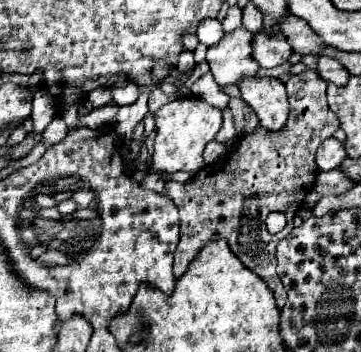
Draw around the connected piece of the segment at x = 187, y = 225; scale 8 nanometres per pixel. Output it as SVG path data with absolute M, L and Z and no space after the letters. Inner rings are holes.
M306 69L304 73L292 75L288 79L288 103L290 103L290 115L288 115L286 125L280 131L268 131L264 127L256 127L252 133L242 135L232 145L230 153L226 153L222 163L212 165L212 167L202 167L202 171L198 171L188 183L166 181L166 195L174 201L174 205L180 211L180 243L174 253L174 275L176 277L186 271L190 259L194 259L194 255L210 239L226 239L232 253L250 271L254 271L258 277L262 277L266 281L266 285L274 293L278 309L284 307L286 291L282 287L282 281L276 275L276 245L280 239L284 239L292 231L292 227L294 227L292 219L294 219L296 211L300 209L300 205L304 203L310 187L314 187L316 171L318 171L318 167L314 163L314 155L316 155L318 145L324 139L332 137L336 129L340 129L338 117L330 111L330 107L326 103L326 81L316 71ZM272 211L280 211L288 219L286 229L276 235L268 233L268 229L266 229L266 217Z

